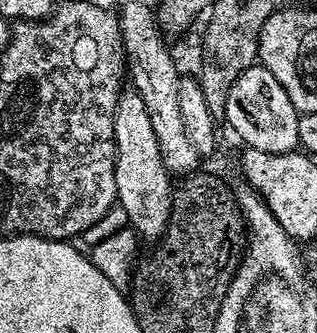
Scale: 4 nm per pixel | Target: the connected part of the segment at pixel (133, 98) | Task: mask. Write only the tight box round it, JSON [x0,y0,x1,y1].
[113,88,174,240]

